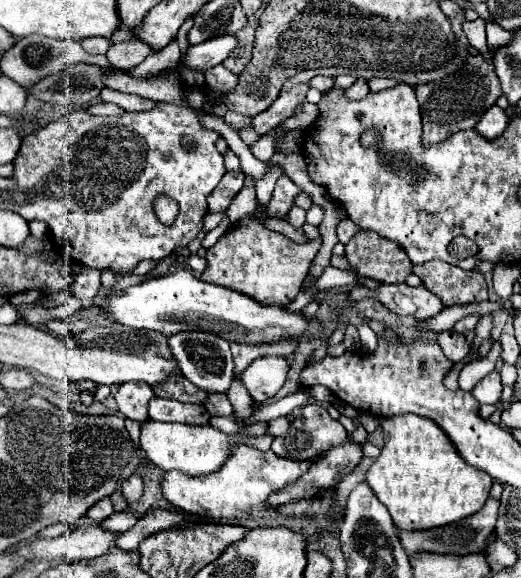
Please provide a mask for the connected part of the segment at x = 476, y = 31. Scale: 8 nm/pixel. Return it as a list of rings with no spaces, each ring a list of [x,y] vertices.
[[[478,18],[474,22],[464,22],[464,32],[470,40],[470,46],[476,48],[488,63],[491,55],[488,52],[486,41],[486,22],[482,18]]]

